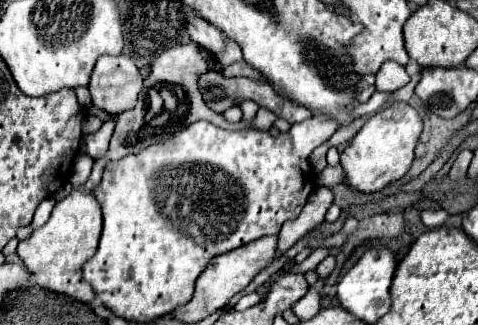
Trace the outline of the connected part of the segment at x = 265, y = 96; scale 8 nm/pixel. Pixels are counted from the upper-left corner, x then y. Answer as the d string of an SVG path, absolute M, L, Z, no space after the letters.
M208 70L200 78L200 92L202 92L208 108L212 108L218 114L224 114L232 106L238 106L238 102L242 102L242 100L254 100L258 106L272 110L278 118L284 118L290 124L304 122L306 118L310 118L310 112L306 112L306 108L298 108L296 104L290 104L290 100L282 100L282 96L278 96L270 84L258 82L258 80L252 80L252 78L224 78L220 72Z

